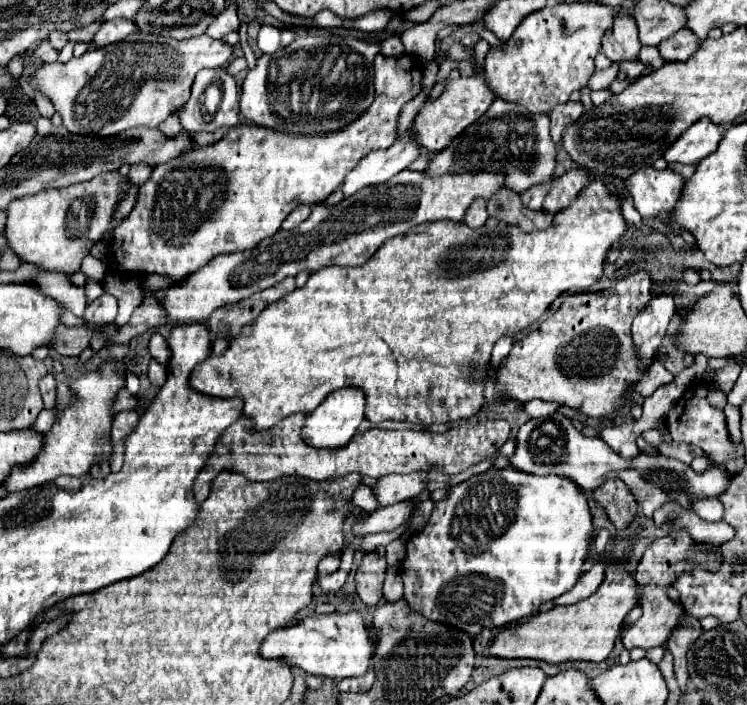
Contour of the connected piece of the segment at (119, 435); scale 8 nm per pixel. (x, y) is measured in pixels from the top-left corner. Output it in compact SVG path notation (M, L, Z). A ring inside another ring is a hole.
M118 412L114 418L114 456L110 462L110 470L118 472L124 464L124 438L138 426L136 412Z

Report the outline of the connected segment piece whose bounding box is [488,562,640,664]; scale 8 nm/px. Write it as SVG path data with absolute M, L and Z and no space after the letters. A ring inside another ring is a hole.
M610 562L606 568L606 578L602 586L586 600L580 600L572 606L556 606L548 612L540 612L516 626L502 628L490 648L488 656L494 658L534 658L548 664L562 664L574 660L602 662L612 652L616 638L620 636L620 626L626 614L640 604L638 584L634 574L626 570L628 564Z

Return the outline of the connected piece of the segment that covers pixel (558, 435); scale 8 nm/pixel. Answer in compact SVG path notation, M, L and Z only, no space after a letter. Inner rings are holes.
M560 412L552 416L544 416L544 418L532 418L526 424L522 424L522 428L516 434L516 450L508 458L508 462L510 462L510 468L524 470L528 474L530 474L530 464L532 464L536 474L560 474L564 478L572 478L572 482L576 482L576 486L580 486L580 490L584 492L592 492L594 488L598 488L610 478L624 480L624 484L634 494L636 502L642 506L642 512L646 518L652 518L654 510L666 502L678 502L682 508L692 508L694 496L698 498L720 496L730 482L730 476L726 474L726 470L720 470L714 466L704 474L696 474L690 464L684 464L674 458L666 458L662 454L660 456L642 454L636 458L620 458L600 438L588 438L576 432L572 422Z

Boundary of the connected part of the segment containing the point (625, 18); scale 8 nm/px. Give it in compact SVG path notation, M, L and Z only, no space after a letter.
M622 6L620 12L614 18L612 28L604 34L602 38L602 50L612 62L622 62L622 60L638 60L642 44L638 40L638 28L632 12Z

